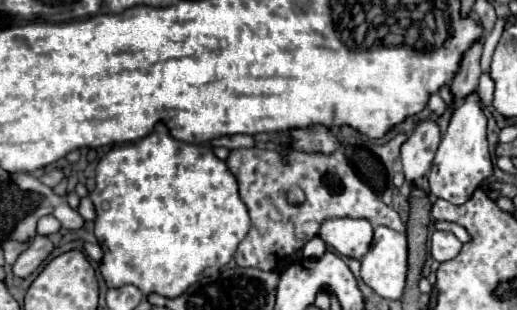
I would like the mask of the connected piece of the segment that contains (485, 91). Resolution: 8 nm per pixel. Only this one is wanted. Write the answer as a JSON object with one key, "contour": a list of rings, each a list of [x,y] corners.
{"contour":[[[482,75],[478,85],[478,97],[482,107],[488,107],[492,103],[492,93],[494,93],[494,81],[490,81],[490,75]]]}

